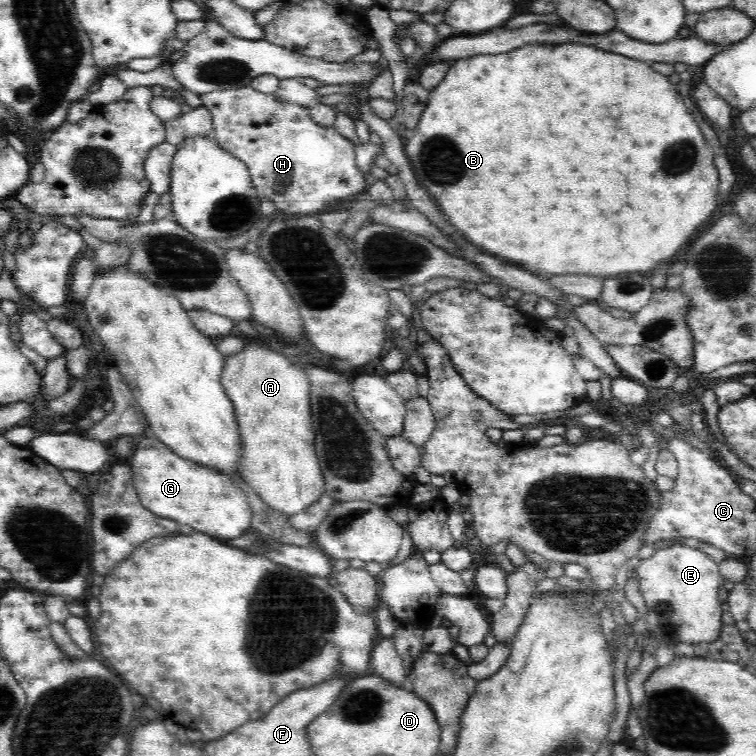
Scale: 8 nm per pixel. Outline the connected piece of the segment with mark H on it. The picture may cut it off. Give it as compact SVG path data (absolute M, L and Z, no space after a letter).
M251 86L238 87L231 90L211 91L210 93L200 95L200 98L203 106L211 112L212 134L210 137L216 139L222 147L226 147L226 149L232 151L237 158L244 161L245 165L249 167L249 173L252 174L253 186L256 187L259 196L269 198L269 200L275 204L276 208L280 210L281 216L294 216L294 218L308 215L318 216L322 212L326 212L326 210L330 210L330 208L335 204L338 204L338 202L348 199L352 200L357 194L366 192L368 181L366 180L364 173L356 166L356 155L352 142L340 135L335 127L325 126L322 125L322 123L314 122L313 119L310 118L307 107L300 106L300 104L296 103L282 102L278 100L278 97L276 97L274 93L263 94L261 91L252 89Z

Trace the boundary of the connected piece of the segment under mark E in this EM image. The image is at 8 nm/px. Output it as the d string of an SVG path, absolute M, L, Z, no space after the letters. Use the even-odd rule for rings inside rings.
M674 542L672 546L658 549L651 557L641 560L635 570L640 594L649 610L646 626L654 640L648 644L654 648L674 648L681 642L703 645L720 636L723 611L718 588L724 578L712 557L682 542Z

